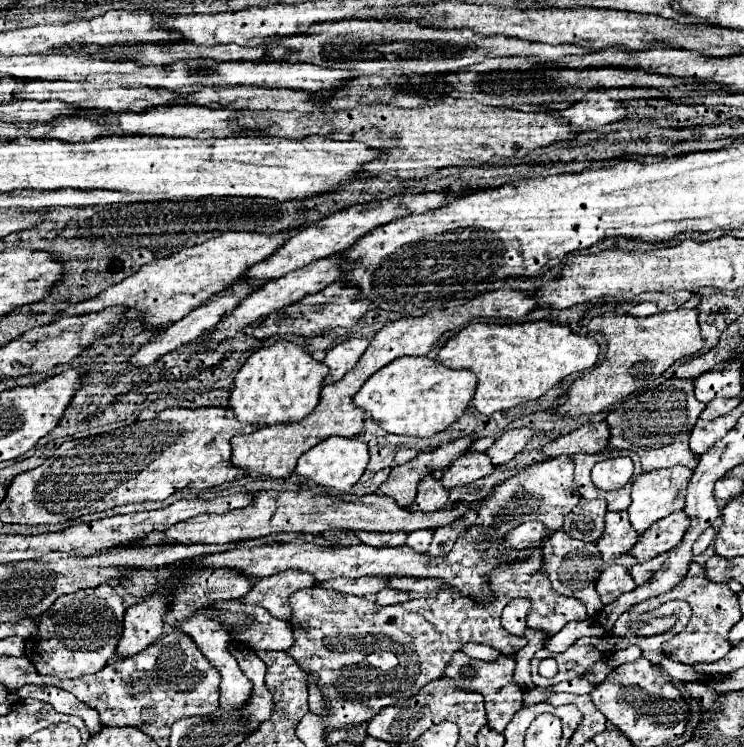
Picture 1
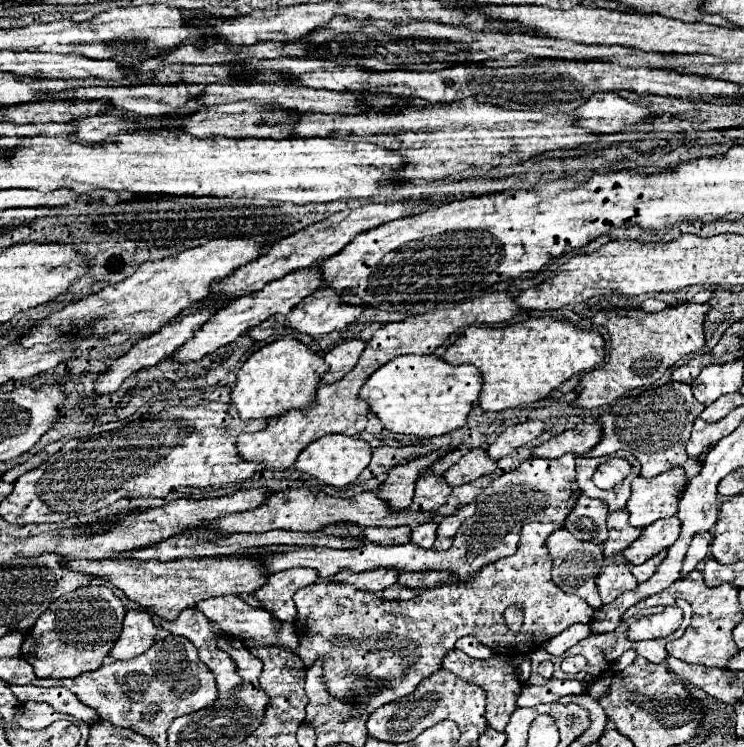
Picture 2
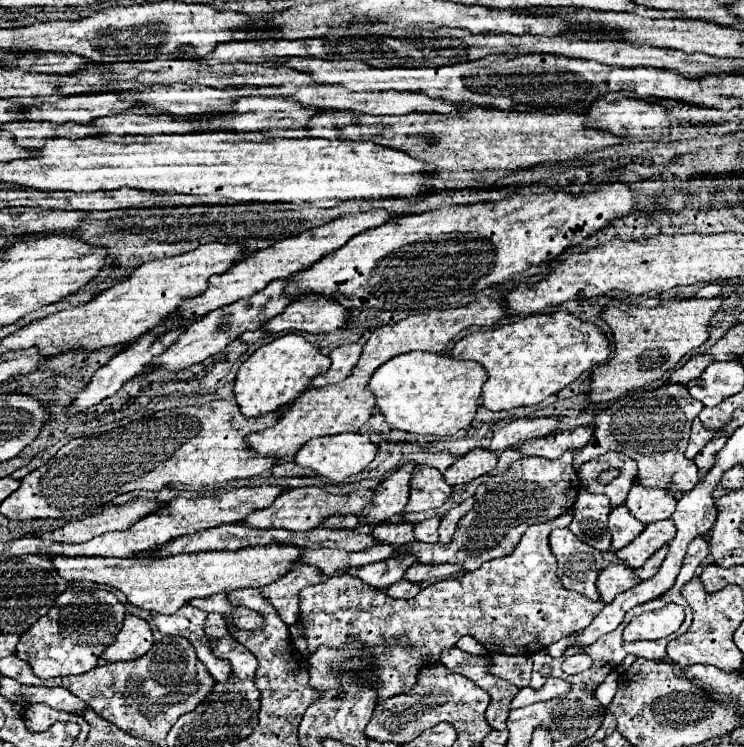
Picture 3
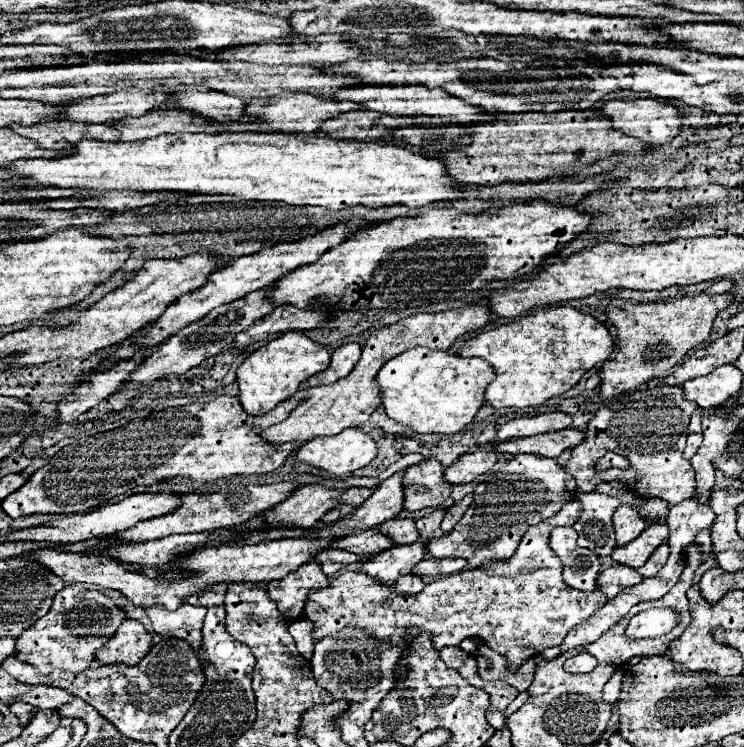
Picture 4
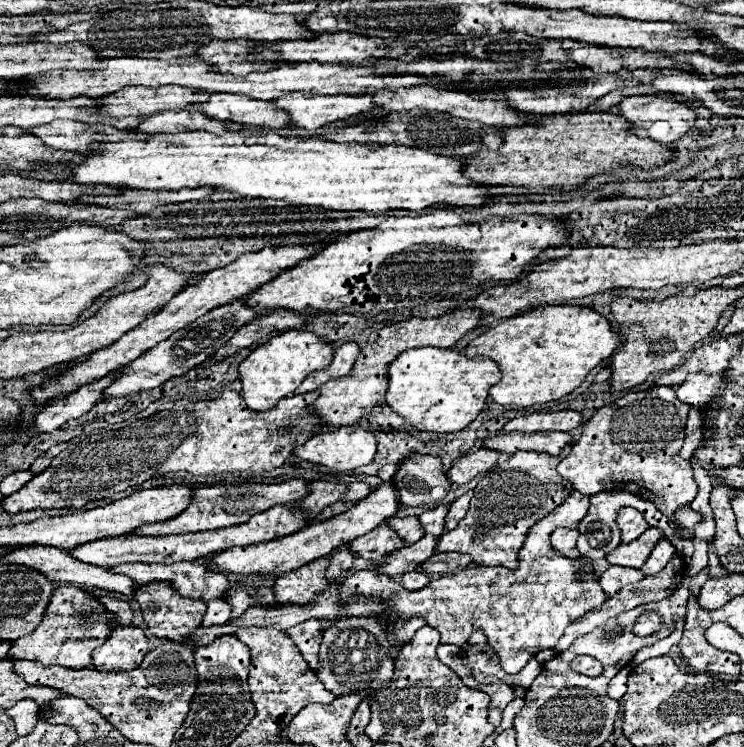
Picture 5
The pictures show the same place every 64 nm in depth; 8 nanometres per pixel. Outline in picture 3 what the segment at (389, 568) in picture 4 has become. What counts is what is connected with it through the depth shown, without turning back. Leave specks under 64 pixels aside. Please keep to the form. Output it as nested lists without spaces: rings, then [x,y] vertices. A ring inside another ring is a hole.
[[[396,556],[396,560],[382,560],[380,564],[366,564],[360,568],[350,568],[348,574],[358,576],[374,588],[388,588],[390,584],[402,580],[404,572],[416,562],[416,556]]]

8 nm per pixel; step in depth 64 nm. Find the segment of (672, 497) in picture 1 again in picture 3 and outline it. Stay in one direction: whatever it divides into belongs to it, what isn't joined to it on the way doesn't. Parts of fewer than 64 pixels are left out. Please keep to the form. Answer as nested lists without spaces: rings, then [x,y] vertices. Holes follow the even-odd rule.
[[[634,484],[628,492],[626,506],[640,522],[650,524],[658,520],[666,520],[672,516],[676,500],[666,490],[650,490],[640,484]]]

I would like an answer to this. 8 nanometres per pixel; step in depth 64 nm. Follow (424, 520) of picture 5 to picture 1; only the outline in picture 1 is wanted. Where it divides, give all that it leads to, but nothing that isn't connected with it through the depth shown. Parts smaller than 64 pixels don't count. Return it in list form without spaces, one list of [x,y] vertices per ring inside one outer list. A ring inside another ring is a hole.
[[[424,528],[424,530],[416,530],[416,532],[408,534],[406,546],[414,548],[416,552],[426,552],[430,542],[432,542],[432,530],[430,528]]]

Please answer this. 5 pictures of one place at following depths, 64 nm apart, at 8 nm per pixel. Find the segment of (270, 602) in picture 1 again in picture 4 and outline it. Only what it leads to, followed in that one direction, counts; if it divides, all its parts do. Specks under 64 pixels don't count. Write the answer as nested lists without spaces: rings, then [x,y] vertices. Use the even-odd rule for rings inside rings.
[[[312,560],[282,580],[272,580],[268,584],[268,596],[278,604],[282,616],[298,618],[304,610],[304,600],[308,600],[308,592],[324,588],[324,584],[328,584],[328,578],[322,574],[320,564]]]

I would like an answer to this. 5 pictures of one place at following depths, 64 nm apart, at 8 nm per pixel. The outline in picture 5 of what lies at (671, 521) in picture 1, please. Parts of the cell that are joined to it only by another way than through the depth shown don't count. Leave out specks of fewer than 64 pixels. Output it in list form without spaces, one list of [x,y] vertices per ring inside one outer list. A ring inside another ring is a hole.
[[[648,528],[640,538],[636,538],[634,542],[622,542],[616,550],[608,552],[606,560],[612,566],[630,566],[630,568],[642,568],[642,564],[646,562],[646,558],[650,556],[652,548],[656,546],[656,542],[662,538],[662,530],[658,528]]]

